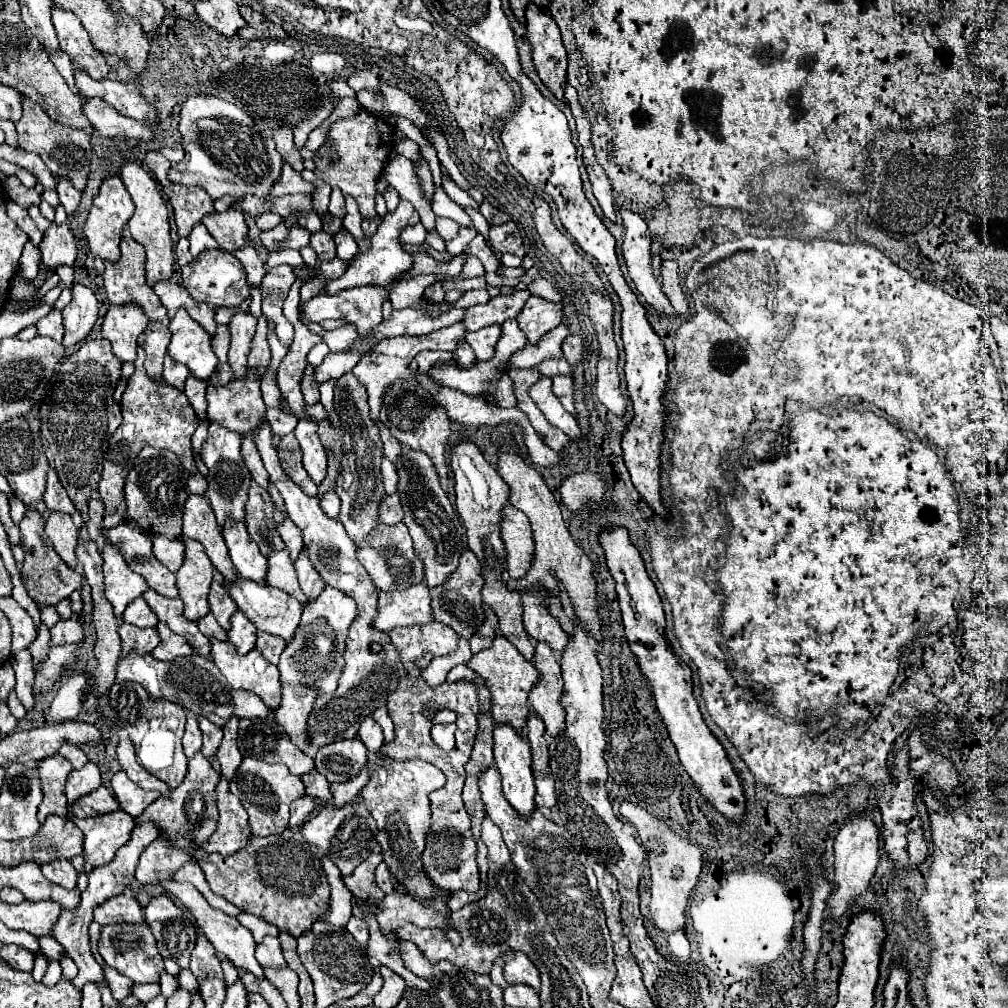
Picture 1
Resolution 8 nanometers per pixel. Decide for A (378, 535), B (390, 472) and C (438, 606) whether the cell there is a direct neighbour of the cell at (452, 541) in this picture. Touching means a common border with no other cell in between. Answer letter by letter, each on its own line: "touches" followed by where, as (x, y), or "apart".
A: touches (415, 550)
B: touches (398, 479)
C: touches (451, 574)

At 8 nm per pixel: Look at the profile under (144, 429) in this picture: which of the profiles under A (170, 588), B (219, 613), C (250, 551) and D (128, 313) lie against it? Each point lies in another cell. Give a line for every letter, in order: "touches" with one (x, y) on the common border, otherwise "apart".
A: touches (116, 525)
B: apart
C: apart
D: touches (136, 353)

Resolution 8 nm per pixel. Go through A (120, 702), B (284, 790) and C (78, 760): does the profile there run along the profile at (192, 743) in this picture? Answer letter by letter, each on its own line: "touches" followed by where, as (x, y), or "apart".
A: touches (183, 736)
B: apart
C: apart

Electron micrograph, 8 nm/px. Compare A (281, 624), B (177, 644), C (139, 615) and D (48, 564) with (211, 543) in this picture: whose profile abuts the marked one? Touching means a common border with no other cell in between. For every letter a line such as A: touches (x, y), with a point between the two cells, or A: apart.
A: touches (230, 579)
B: apart
C: apart
D: apart

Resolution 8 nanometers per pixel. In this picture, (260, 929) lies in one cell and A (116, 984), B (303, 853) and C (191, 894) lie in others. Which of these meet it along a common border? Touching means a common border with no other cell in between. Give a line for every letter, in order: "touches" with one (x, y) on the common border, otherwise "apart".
A: apart
B: touches (263, 919)
C: touches (247, 929)

